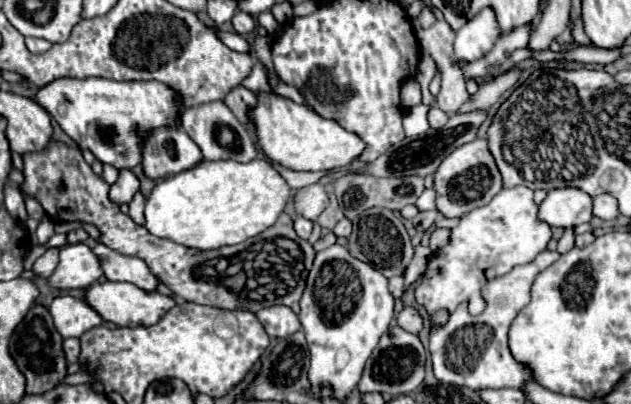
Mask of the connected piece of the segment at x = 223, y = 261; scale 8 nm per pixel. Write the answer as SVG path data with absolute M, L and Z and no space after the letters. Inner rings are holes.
M52 142L48 146L48 150L44 152L32 152L32 154L24 154L24 176L26 182L22 184L22 192L34 196L46 210L46 214L58 222L90 222L96 224L98 230L102 232L100 242L104 242L108 248L122 252L126 256L138 256L142 258L150 272L162 282L166 284L178 298L186 300L186 302L196 302L196 304L208 304L208 306L216 306L216 308L224 308L224 310L248 310L248 312L258 312L262 308L274 306L274 304L284 304L290 306L296 314L298 314L298 300L304 292L306 286L306 276L312 268L314 262L314 248L308 240L298 238L298 234L294 232L292 226L292 218L282 212L276 220L274 226L270 226L268 230L264 230L262 234L248 238L242 244L236 246L224 246L218 250L194 250L164 238L156 238L152 236L144 226L134 224L134 220L128 214L122 214L118 204L108 200L108 184L96 176L92 172L92 168L86 164L86 160L82 158L82 152L78 148L68 148L62 142Z

